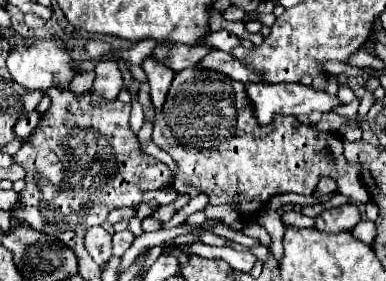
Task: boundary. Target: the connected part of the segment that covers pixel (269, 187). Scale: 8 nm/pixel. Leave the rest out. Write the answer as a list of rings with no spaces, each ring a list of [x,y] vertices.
[[[188,68],[176,74],[162,110],[156,112],[152,132],[152,142],[178,162],[174,190],[178,194],[188,194],[190,198],[196,194],[206,194],[212,206],[228,204],[240,214],[242,222],[256,220],[270,198],[276,194],[294,192],[310,196],[316,190],[322,174],[338,180],[340,194],[366,204],[370,200],[370,194],[360,182],[360,166],[346,162],[342,144],[332,150],[332,140],[334,134],[316,132],[308,124],[300,124],[296,118],[276,118],[272,126],[256,126],[256,118],[252,118],[252,104],[244,94],[242,82],[232,82],[230,78],[224,78],[224,74],[212,74],[208,70],[202,72],[196,68]]]

